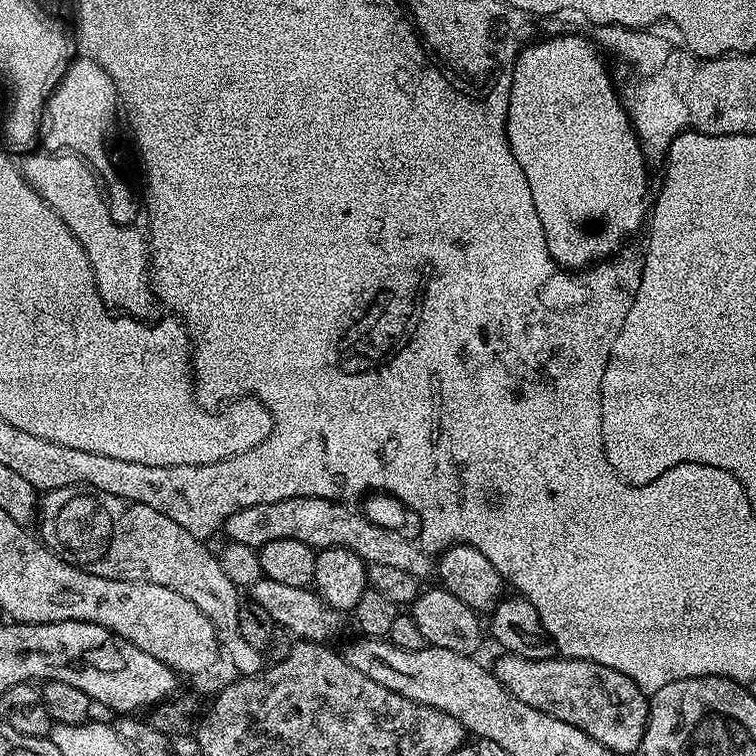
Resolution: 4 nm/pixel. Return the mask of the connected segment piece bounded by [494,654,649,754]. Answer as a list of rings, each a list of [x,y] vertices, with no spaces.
[[[500,654],[494,665],[498,682],[526,706],[550,714],[602,742],[613,754],[641,751],[648,721],[649,697],[626,674],[589,660],[553,658],[535,660]]]

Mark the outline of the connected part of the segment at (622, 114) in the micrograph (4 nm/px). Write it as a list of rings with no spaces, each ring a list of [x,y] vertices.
[[[552,36],[549,40],[538,40],[523,45],[516,55],[516,61],[512,67],[510,102],[508,103],[508,117],[506,118],[506,130],[504,132],[508,135],[508,145],[514,154],[514,158],[518,158],[518,166],[522,166],[522,174],[526,174],[526,182],[530,182],[530,194],[536,199],[534,210],[538,210],[538,222],[548,247],[548,253],[565,270],[583,270],[615,256],[627,245],[624,243],[639,228],[641,231],[645,227],[650,216],[649,161],[644,155],[644,148],[640,144],[640,140],[636,137],[632,119],[624,108],[624,101],[618,91],[618,84],[612,81],[612,76],[608,73],[607,62],[600,57],[601,49],[595,43],[592,45],[584,36]]]

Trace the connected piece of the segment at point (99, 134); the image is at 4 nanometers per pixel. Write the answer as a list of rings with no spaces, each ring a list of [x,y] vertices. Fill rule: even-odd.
[[[80,56],[73,59],[62,82],[58,82],[44,106],[42,144],[49,152],[75,154],[85,160],[106,189],[110,218],[119,224],[135,225],[140,212],[142,216],[141,201],[140,204],[136,201],[136,192],[128,185],[127,178],[120,176],[108,149],[108,139],[116,124],[116,108],[118,110],[116,81],[110,78],[110,74],[90,58]]]

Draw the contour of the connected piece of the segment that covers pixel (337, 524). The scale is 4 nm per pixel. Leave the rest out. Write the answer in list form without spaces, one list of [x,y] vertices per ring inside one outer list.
[[[297,496],[296,498],[286,498],[282,502],[266,502],[265,504],[259,504],[258,506],[250,506],[246,510],[238,510],[238,514],[231,516],[229,520],[226,521],[222,529],[223,535],[228,535],[227,539],[233,544],[241,544],[242,546],[250,546],[259,550],[263,544],[266,542],[274,542],[278,538],[294,538],[298,542],[306,542],[306,546],[310,546],[314,549],[321,548],[349,548],[354,550],[354,554],[358,554],[363,558],[365,565],[377,564],[378,566],[398,566],[398,570],[406,570],[410,574],[414,574],[418,578],[425,578],[424,576],[432,576],[434,572],[434,560],[429,553],[425,552],[423,548],[420,547],[419,543],[407,540],[404,536],[395,536],[392,532],[387,532],[384,528],[379,528],[372,520],[367,520],[364,516],[359,516],[352,508],[347,508],[349,505],[347,503],[341,502],[339,500],[327,500],[326,498],[318,498],[317,496]]]

